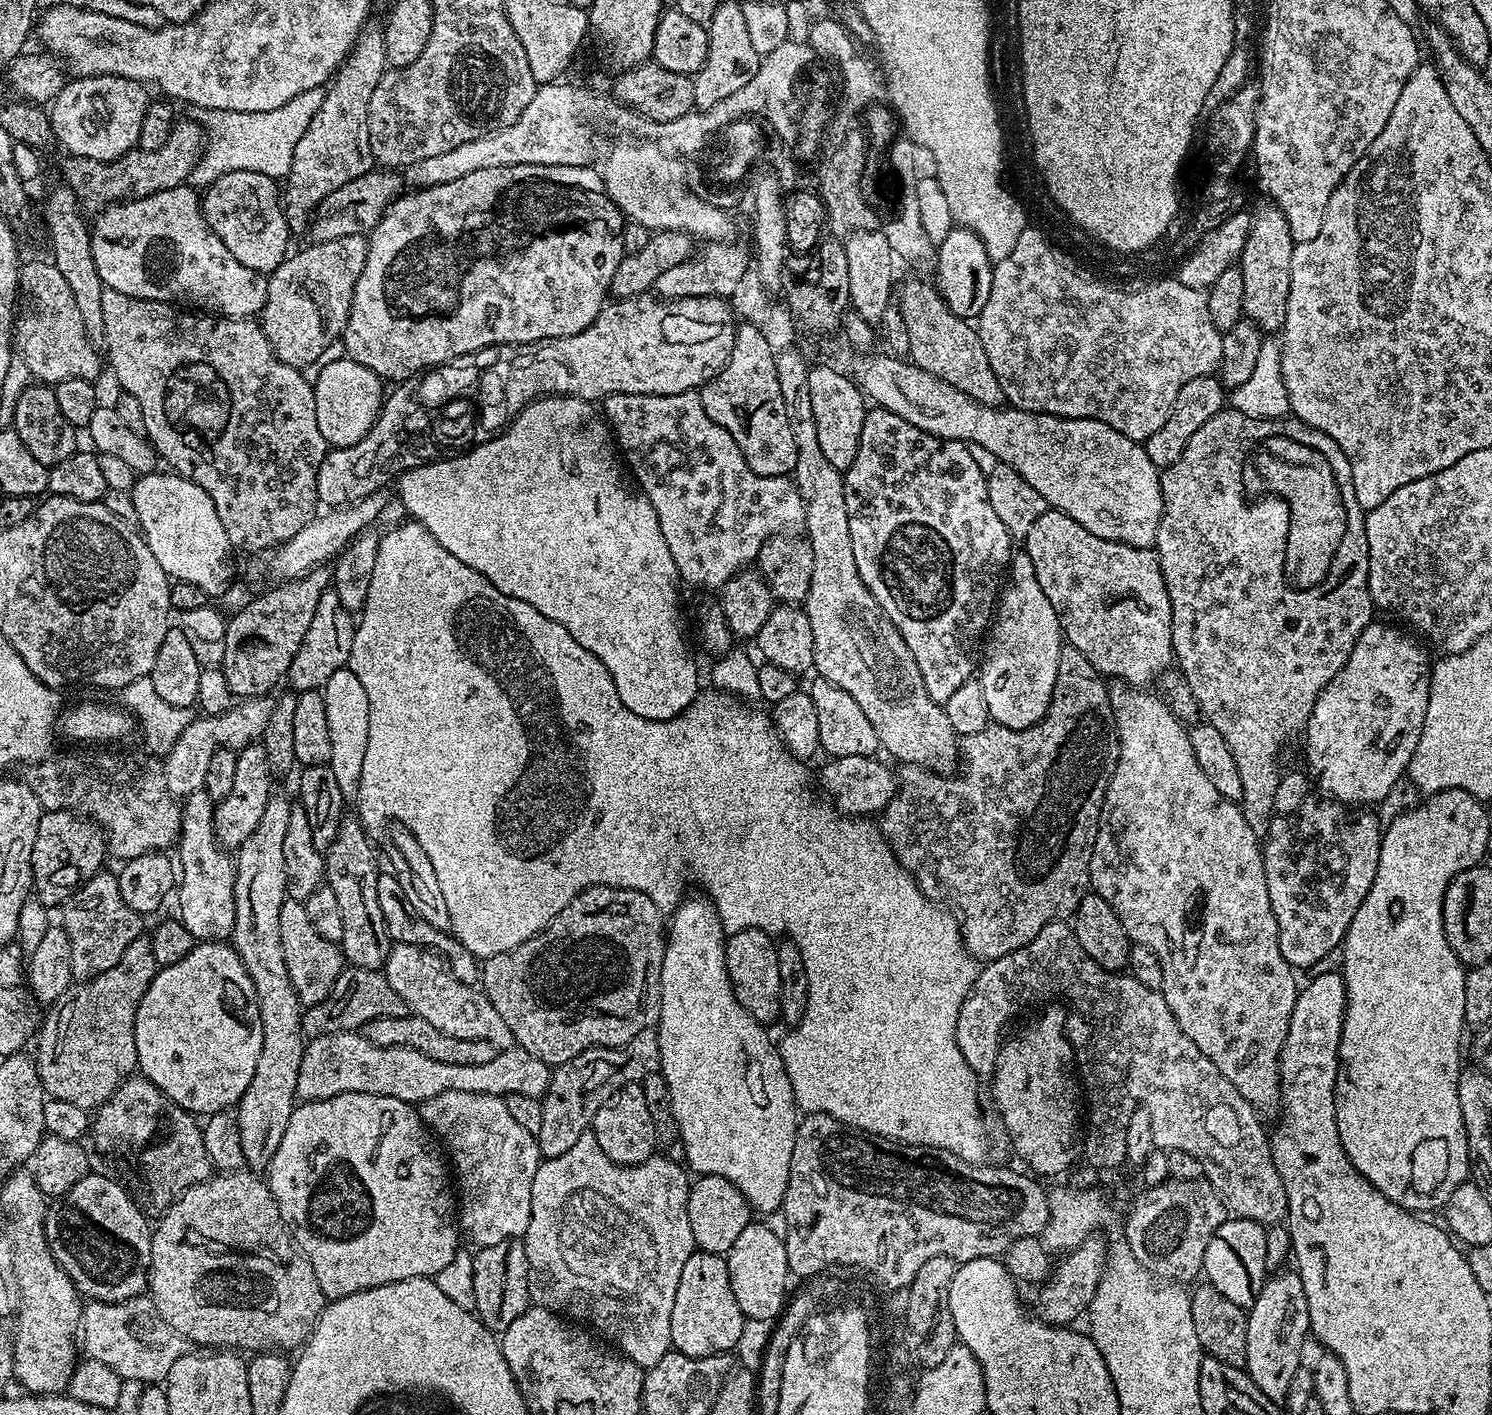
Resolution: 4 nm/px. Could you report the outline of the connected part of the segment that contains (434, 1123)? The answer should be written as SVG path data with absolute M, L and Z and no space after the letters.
M450 1090L425 1100L419 1105L418 1111L421 1120L434 1133L435 1139L442 1145L450 1161L450 1168L458 1185L458 1226L463 1237L480 1248L523 1237L525 1230L529 1228L534 1174L542 1157L535 1135L527 1133L517 1120L513 1119L513 1115L507 1109L506 1100L490 1094Z

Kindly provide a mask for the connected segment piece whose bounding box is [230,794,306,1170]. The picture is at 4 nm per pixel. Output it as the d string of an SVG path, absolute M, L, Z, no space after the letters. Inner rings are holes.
M279 794L269 796L266 810L262 810L262 818L258 826L254 826L254 834L250 834L250 838L246 838L246 842L240 844L234 856L236 872L233 886L234 926L230 943L235 948L242 966L246 966L250 974L262 1018L262 1054L258 1054L258 1070L254 1078L250 1078L250 1086L246 1086L246 1094L242 1094L234 1112L238 1130L242 1134L244 1162L252 1170L267 1169L274 1158L274 1150L278 1150L278 1145L282 1142L282 1134L286 1134L286 1126L290 1126L290 1114L298 1086L298 1070L302 1066L302 1054L306 1043L302 1031L302 1005L290 982L286 970L286 958L282 958L282 934L278 930L278 914L282 914L282 906L288 896L288 875L286 861L282 855L282 841L286 839L286 829L290 826L292 806L291 799L287 800Z

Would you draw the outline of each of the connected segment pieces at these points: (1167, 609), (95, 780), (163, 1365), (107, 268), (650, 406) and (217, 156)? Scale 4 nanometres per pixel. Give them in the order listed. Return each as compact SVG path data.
M1049 510L1030 526L1030 534L1022 537L1023 551L1034 562L1034 574L1038 574L1038 586L1042 586L1050 606L1060 619L1063 639L1073 644L1105 678L1144 688L1159 681L1173 663L1172 655L1172 607L1170 594L1166 594L1166 582L1162 578L1160 557L1152 548L1139 548L1090 534L1086 526L1074 522L1064 512Z
M84 750L88 752L60 752L49 754L38 764L27 769L26 782L38 798L41 809L58 812L74 812L87 818L104 832L104 842L109 853L117 856L117 861L133 860L144 852L168 850L177 843L180 834L181 805L177 797L164 785L164 770L159 759L143 751L108 752L112 750Z
M147 1295L113 1304L104 1300L85 1303L78 1328L82 1333L82 1352L87 1359L110 1366L125 1381L141 1380L144 1386L167 1381L170 1366L190 1350L189 1340L164 1321Z
M181 186L179 188L155 192L154 194L143 196L137 200L130 199L119 204L110 204L107 208L103 209L103 211L97 215L100 217L97 218L96 224L94 220L90 228L94 266L98 266L98 278L102 278L105 288L118 290L118 294L130 294L130 298L162 300L171 302L177 306L191 306L201 313L215 314L217 316L231 316L233 318L255 317L264 309L266 290L268 289L268 276L265 275L265 273L250 270L250 266L242 266L242 262L238 262L238 258L234 258L234 254L230 254L230 250L226 250L226 246L222 246L222 238L218 238L218 234L214 234L214 230L210 230L210 226L206 222L201 197L198 195L198 192L196 196L195 191L197 192L195 187Z
M693 390L669 396L622 394L605 396L602 416L627 471L636 475L639 491L654 506L662 538L670 546L677 577L696 588L723 589L724 583L759 557L762 546L773 536L799 529L804 523L804 503L795 479L754 474L738 450L738 442L706 414L700 392Z
M324 88L306 90L284 106L265 112L201 111L198 120L208 141L204 145L200 161L194 166L191 183L207 186L213 184L222 174L230 174L234 170L254 170L273 178L287 177L290 162L294 158L294 146L298 146L298 138L306 134L310 118L318 114L318 106L322 106L324 93Z

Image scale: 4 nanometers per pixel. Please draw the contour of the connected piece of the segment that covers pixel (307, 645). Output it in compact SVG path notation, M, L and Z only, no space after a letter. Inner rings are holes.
M331 590L324 592L318 602L318 610L314 610L310 630L306 630L306 638L302 638L302 646L298 646L298 654L294 654L294 662L290 662L287 683L292 683L297 693L311 688L323 689L330 676L347 665L348 655L352 649L353 631L353 613L347 612L342 602L338 602L336 592Z

